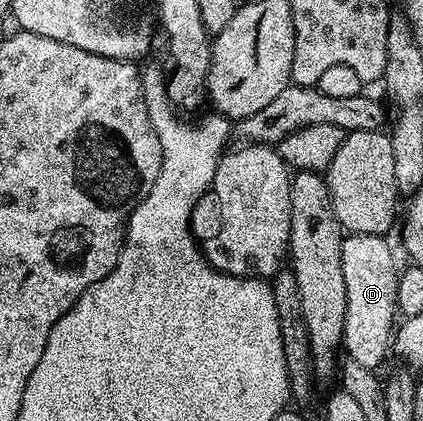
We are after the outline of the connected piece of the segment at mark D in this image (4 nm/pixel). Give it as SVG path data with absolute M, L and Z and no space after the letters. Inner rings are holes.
M355 233L346 236L341 243L341 258L343 259L343 287L347 287L347 315L345 316L344 352L348 360L359 363L359 367L367 367L374 371L380 370L385 356L390 356L391 342L395 336L395 320L399 310L397 307L397 279L399 264L393 258L393 249L385 242L384 236L363 235Z

